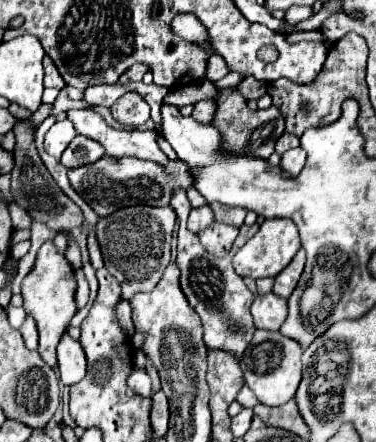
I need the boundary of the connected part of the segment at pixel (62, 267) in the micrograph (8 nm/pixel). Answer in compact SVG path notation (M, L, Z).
M45 242L39 252L37 252L37 258L35 258L35 264L33 264L33 270L23 278L23 284L21 284L21 294L23 294L23 308L29 316L35 318L37 322L37 329L39 333L39 344L37 352L41 354L41 358L55 366L57 360L55 360L55 348L63 336L63 332L67 330L71 318L75 316L77 312L77 306L75 306L75 278L73 278L73 268L71 264L65 260L65 256L61 256L53 242Z

